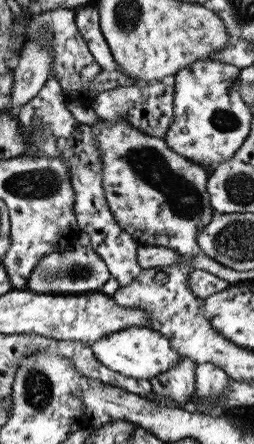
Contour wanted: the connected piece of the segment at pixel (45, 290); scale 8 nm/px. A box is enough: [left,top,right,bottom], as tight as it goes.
[24,243,111,295]

